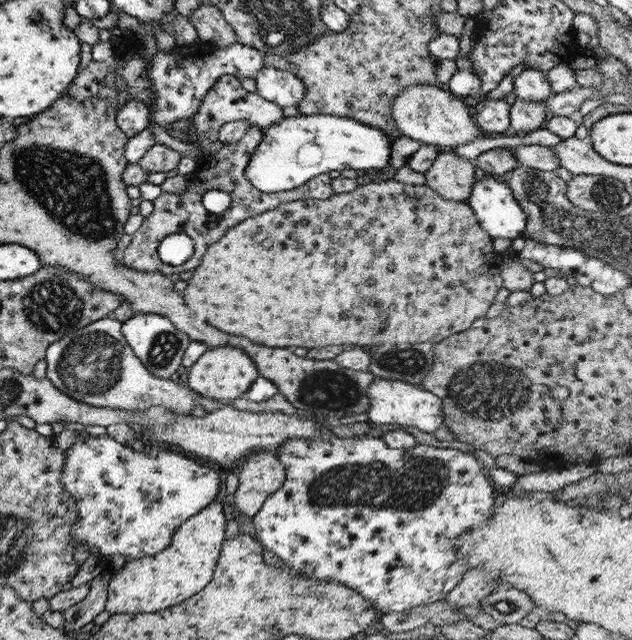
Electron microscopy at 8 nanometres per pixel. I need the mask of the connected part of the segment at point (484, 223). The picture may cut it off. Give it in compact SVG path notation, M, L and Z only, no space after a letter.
M494 175L476 178L467 205L481 229L492 239L520 236L525 227L525 214L515 201L510 187Z

